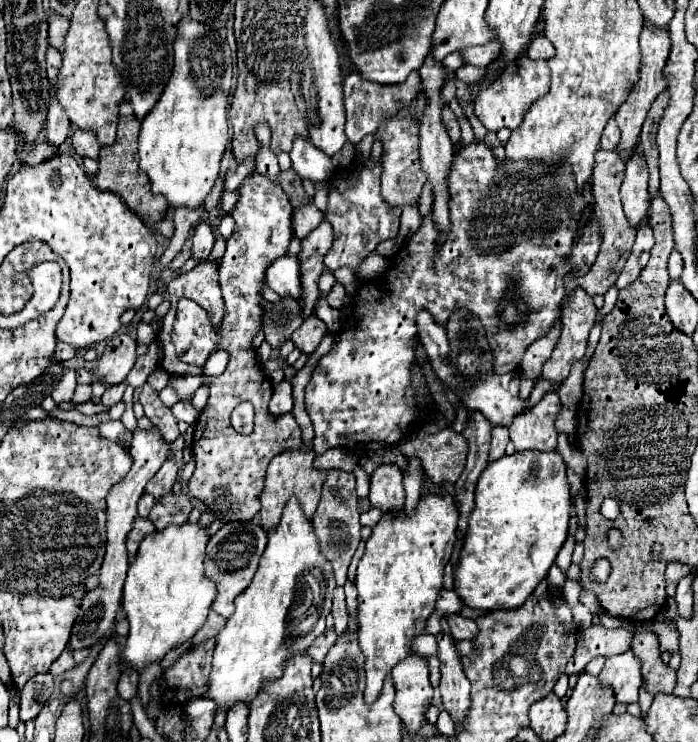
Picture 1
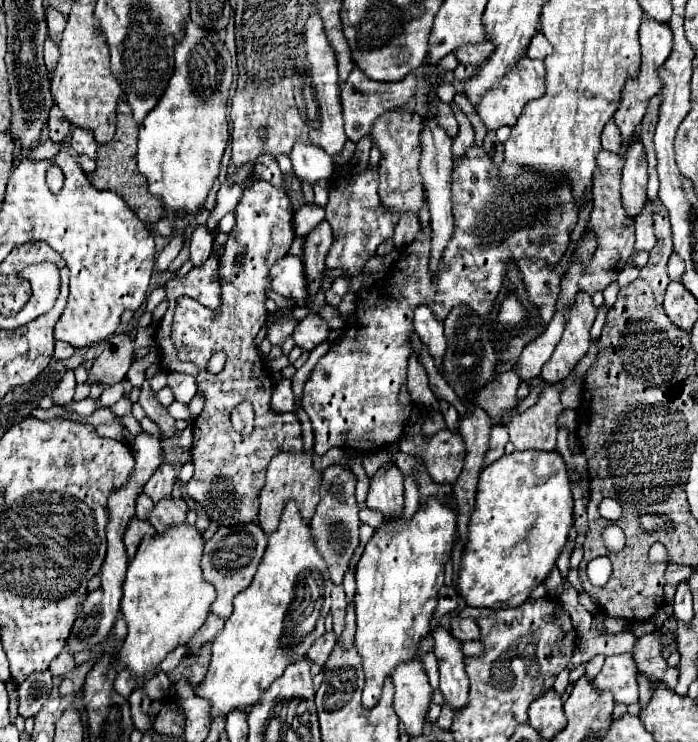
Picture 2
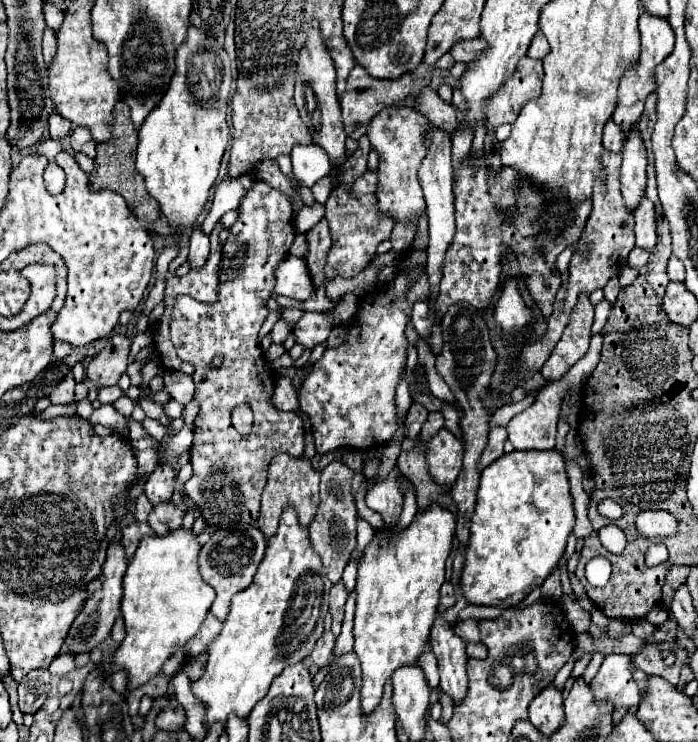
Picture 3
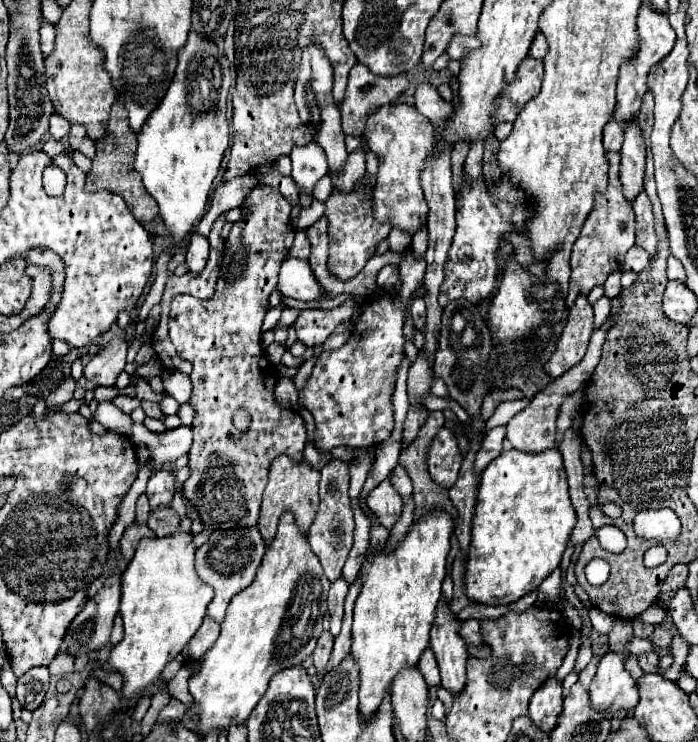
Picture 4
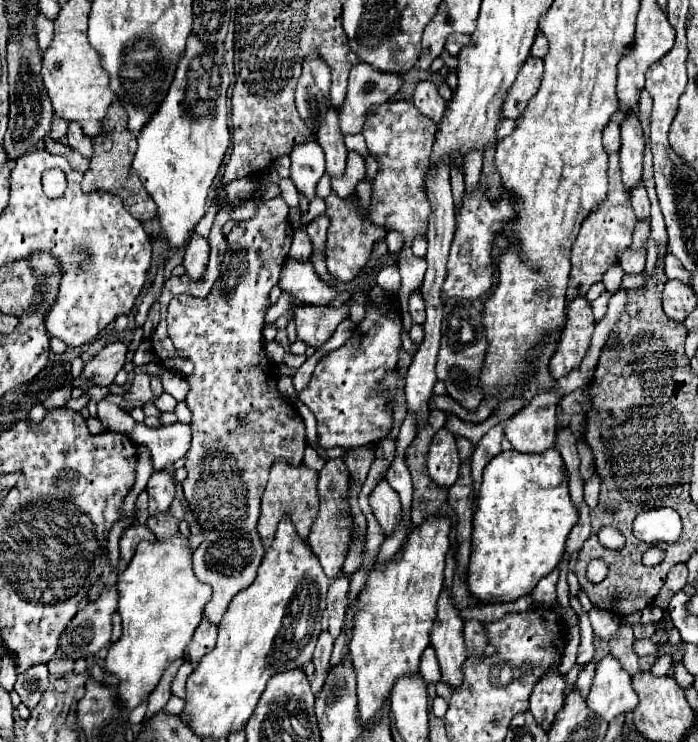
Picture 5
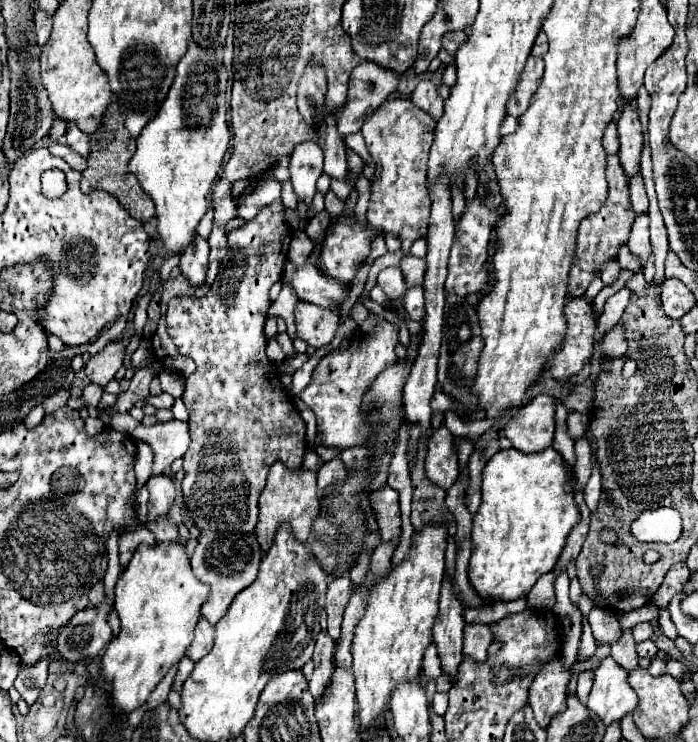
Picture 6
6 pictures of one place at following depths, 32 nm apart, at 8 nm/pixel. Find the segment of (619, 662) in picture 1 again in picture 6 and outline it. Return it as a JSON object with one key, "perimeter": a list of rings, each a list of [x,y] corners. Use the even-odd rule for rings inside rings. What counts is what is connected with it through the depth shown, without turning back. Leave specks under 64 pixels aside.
{"perimeter":[[[604,658],[594,672],[594,686],[588,698],[588,708],[606,726],[622,720],[636,708],[636,692],[628,686],[626,670],[614,660]]]}

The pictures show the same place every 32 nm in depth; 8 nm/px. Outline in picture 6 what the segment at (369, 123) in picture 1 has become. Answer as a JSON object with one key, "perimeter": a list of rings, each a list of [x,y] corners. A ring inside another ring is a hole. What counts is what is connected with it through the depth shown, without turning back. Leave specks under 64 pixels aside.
{"perimeter":[[[362,62],[356,66],[350,78],[346,110],[338,118],[338,132],[344,136],[360,132],[360,122],[394,92],[396,84],[398,78],[392,70],[384,70],[374,62]]]}

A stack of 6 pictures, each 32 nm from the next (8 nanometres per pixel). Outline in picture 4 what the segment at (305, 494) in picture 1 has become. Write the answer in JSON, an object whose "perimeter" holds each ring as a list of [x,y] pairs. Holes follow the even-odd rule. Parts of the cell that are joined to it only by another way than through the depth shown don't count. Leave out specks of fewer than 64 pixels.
{"perimeter":[[[278,456],[272,466],[270,466],[270,480],[268,480],[268,486],[264,490],[264,496],[262,496],[262,514],[260,514],[260,520],[258,520],[258,530],[264,538],[264,544],[268,546],[276,534],[276,528],[278,528],[278,520],[284,512],[292,512],[294,518],[296,518],[296,526],[300,528],[300,532],[308,532],[310,524],[314,522],[316,518],[316,512],[318,512],[318,480],[320,480],[320,472],[310,468],[306,464],[306,460],[302,462],[292,462],[288,460],[286,456]]]}

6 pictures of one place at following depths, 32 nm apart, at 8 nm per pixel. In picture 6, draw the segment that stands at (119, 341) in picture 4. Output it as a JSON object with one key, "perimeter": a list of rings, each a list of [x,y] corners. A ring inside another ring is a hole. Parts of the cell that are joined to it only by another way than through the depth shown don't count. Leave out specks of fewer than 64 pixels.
{"perimeter":[[[110,342],[104,346],[104,350],[100,350],[88,360],[84,372],[90,378],[90,382],[106,386],[120,370],[122,362],[124,362],[124,346],[120,342]]]}

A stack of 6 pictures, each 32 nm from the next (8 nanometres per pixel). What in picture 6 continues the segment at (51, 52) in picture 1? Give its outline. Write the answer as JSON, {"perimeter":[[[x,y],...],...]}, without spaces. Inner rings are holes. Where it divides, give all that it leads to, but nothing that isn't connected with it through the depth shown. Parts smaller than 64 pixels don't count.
{"perimeter":[[[36,8],[34,12],[34,30],[36,30],[36,42],[42,46],[42,42],[48,42],[50,30],[52,30],[52,18]]]}

